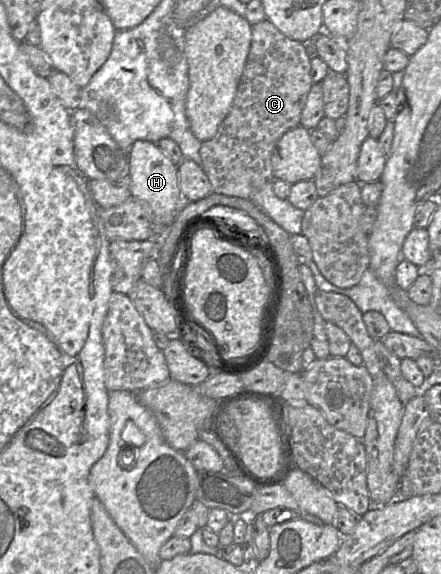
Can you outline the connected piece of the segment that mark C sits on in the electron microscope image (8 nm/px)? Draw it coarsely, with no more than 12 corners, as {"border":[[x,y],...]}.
{"border":[[269,20],[201,167],[212,191],[252,199],[300,125],[307,46]]}

